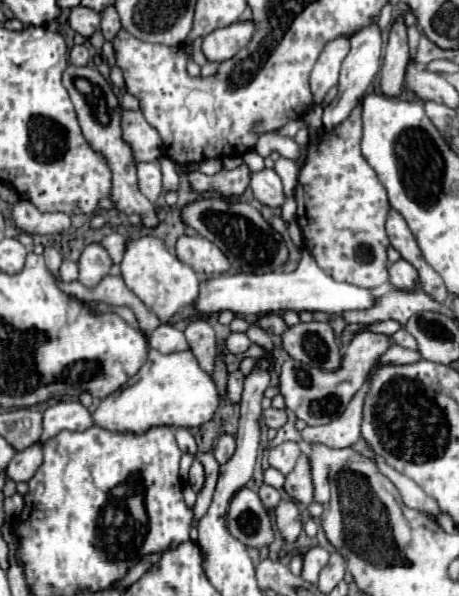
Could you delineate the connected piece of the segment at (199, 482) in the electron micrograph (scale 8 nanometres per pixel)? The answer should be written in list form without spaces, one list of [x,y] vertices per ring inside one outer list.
[[[193,460],[191,470],[189,470],[189,484],[191,484],[191,488],[193,488],[195,492],[199,492],[199,490],[201,490],[201,486],[203,486],[203,482],[205,482],[203,464],[201,464],[199,460]]]

